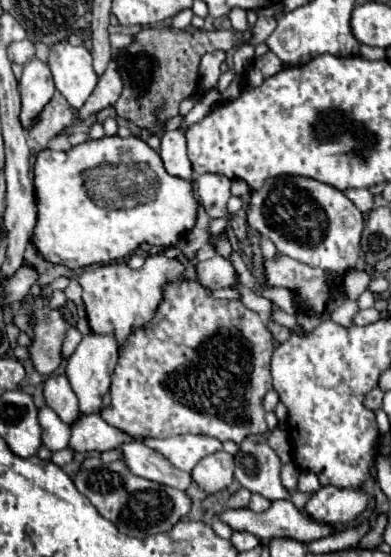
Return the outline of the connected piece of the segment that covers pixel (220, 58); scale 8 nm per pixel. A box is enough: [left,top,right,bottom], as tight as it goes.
[199,50,226,91]

